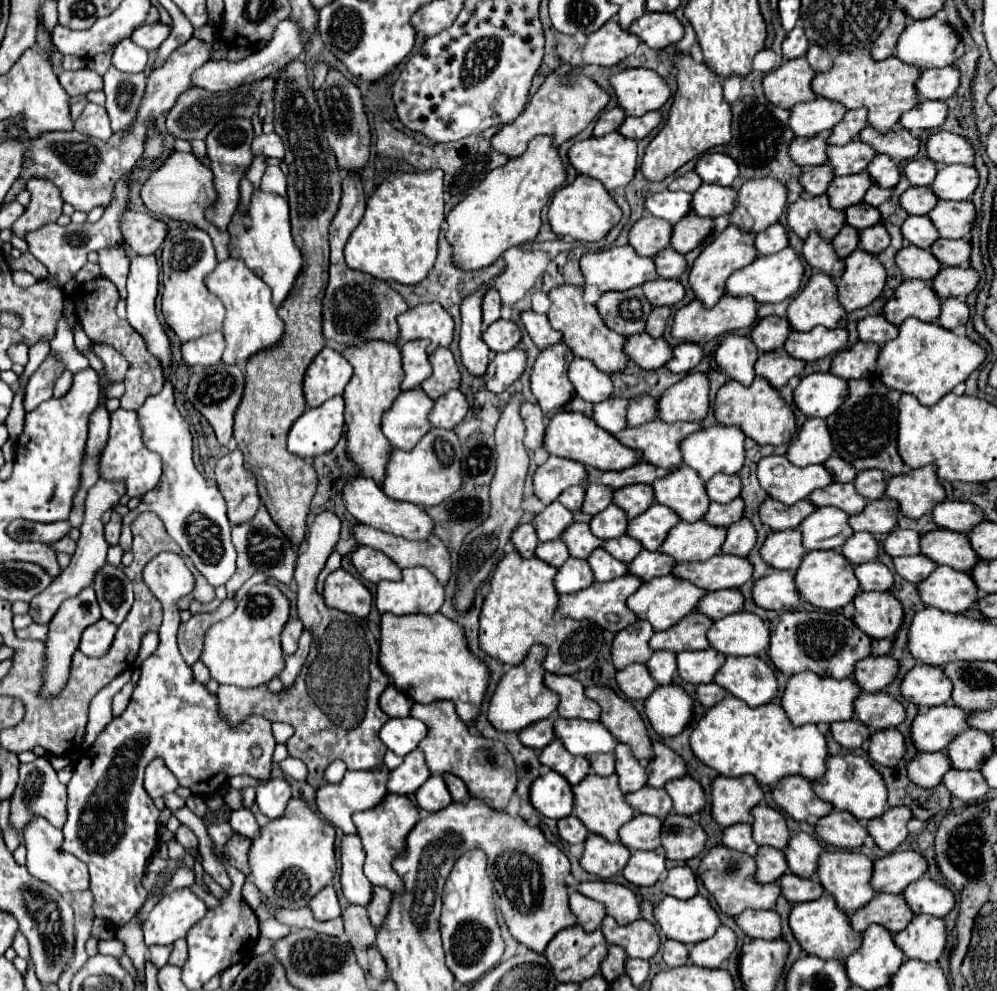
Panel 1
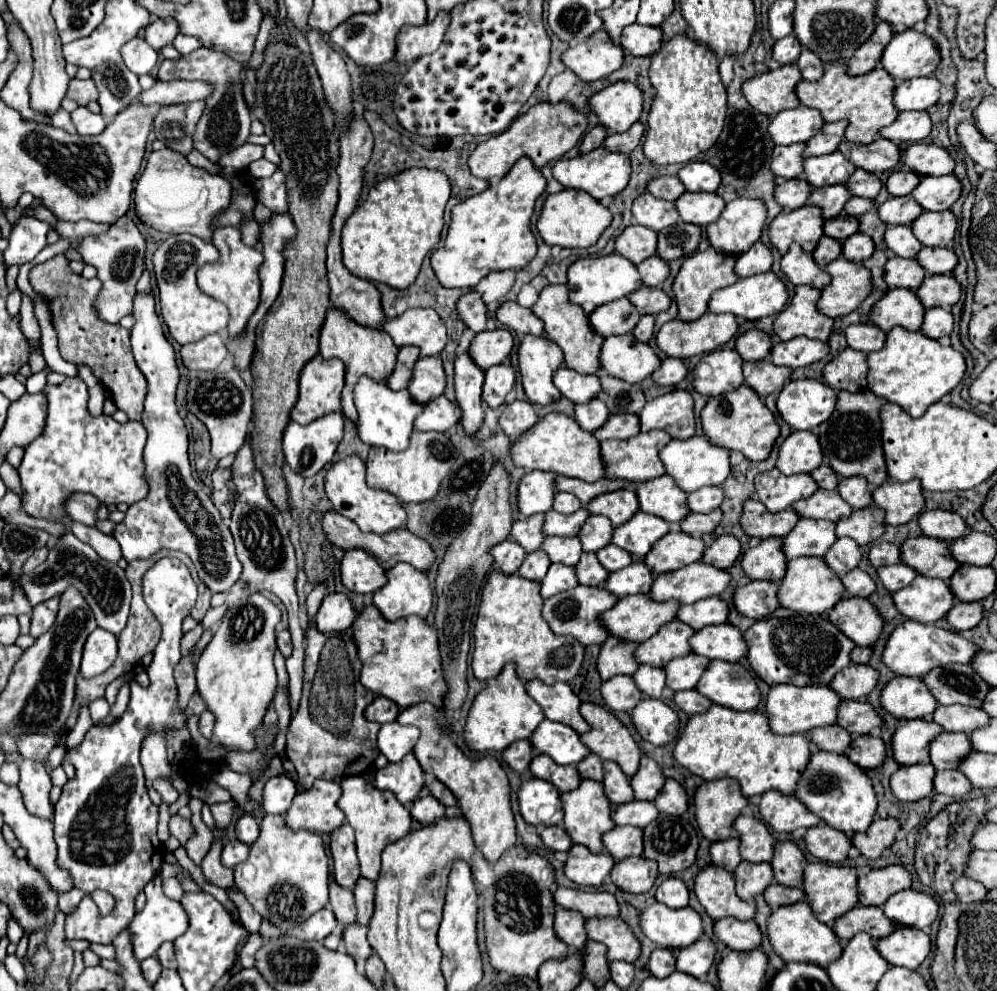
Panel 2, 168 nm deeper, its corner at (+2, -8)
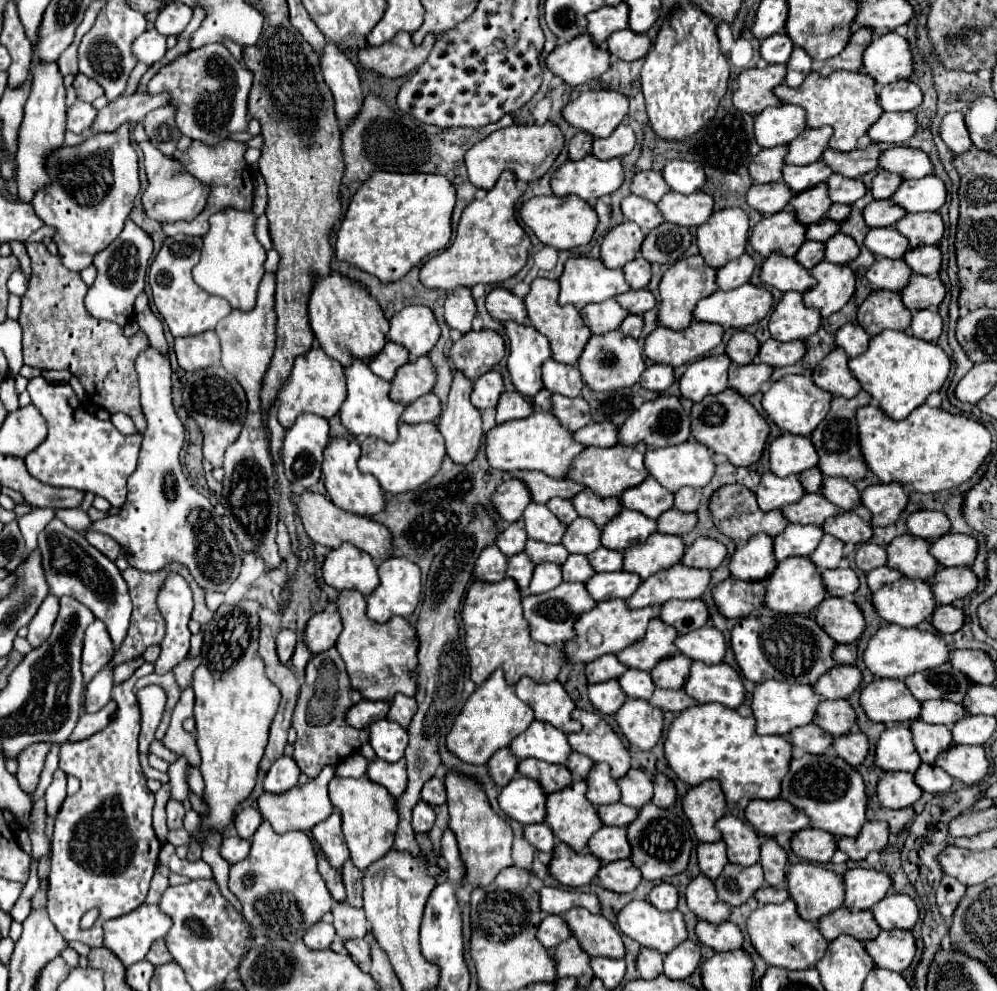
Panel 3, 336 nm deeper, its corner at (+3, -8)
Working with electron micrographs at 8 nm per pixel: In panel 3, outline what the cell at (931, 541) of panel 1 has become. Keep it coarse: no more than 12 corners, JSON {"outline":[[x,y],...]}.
{"outline":[[913,534],[887,546],[887,566],[907,578],[937,572],[929,542]]}

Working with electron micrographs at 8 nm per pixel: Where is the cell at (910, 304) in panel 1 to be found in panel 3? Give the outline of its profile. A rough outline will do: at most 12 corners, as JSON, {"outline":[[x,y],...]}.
{"outline":[[871,292],[857,310],[857,324],[875,336],[907,330],[911,312],[901,296]]}

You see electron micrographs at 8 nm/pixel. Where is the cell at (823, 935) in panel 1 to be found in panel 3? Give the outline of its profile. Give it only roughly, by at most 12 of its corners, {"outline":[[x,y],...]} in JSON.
{"outline":[[793,900],[763,904],[747,934],[767,966],[809,968],[827,940]]}

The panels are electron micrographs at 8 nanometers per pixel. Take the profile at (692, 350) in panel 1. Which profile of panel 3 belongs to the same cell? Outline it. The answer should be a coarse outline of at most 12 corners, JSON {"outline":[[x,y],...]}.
{"outline":[[653,364],[639,384],[651,392],[665,392],[673,384],[673,368]]}

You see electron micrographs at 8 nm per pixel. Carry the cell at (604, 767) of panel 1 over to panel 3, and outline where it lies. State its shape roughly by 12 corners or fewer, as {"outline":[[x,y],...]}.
{"outline":[[569,754],[569,770],[573,776],[585,778],[593,760],[579,754]]}

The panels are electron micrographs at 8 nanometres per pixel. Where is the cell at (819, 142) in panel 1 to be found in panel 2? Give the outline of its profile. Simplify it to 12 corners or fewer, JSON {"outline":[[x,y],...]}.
{"outline":[[806,144],[776,146],[772,172],[780,178],[802,176]]}

